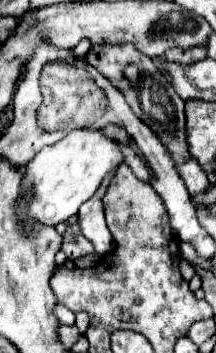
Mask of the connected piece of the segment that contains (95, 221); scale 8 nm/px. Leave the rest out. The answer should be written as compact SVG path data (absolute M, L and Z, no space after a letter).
M118 168L112 170L102 181L102 186L98 188L92 200L84 202L80 206L78 212L78 226L82 230L82 234L94 244L94 248L98 250L98 254L108 254L114 246L112 234L104 222L104 208L102 208L102 196L104 196L104 186L108 186L108 182L115 176Z

